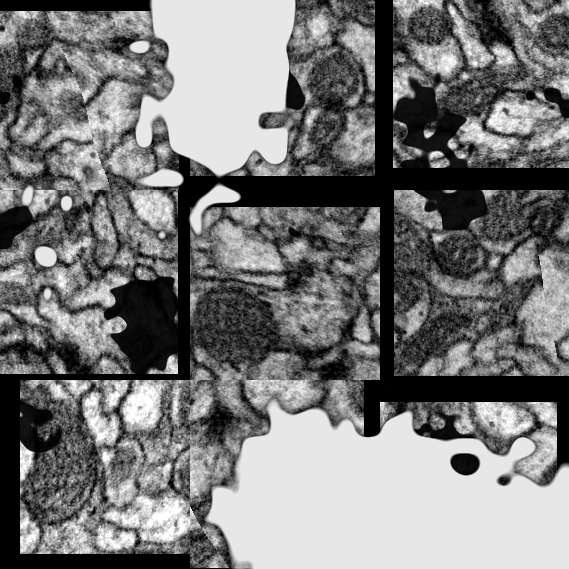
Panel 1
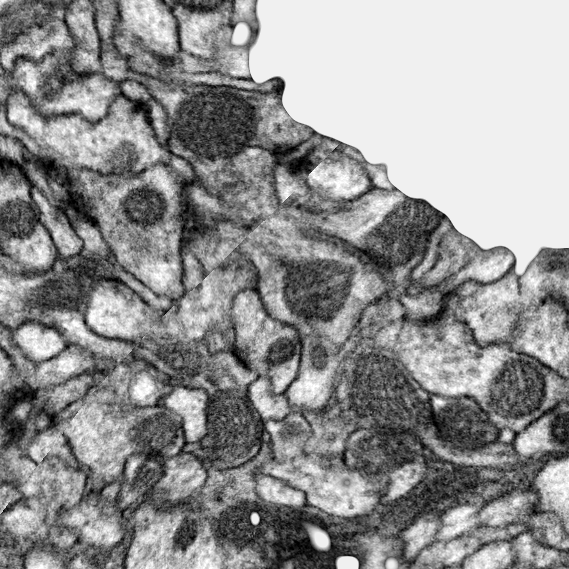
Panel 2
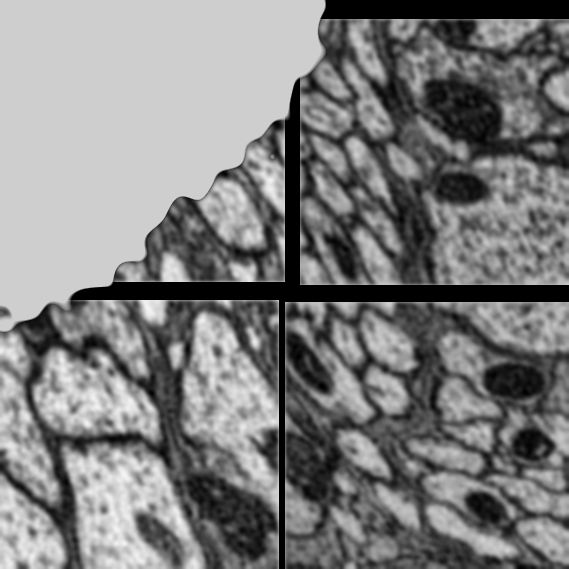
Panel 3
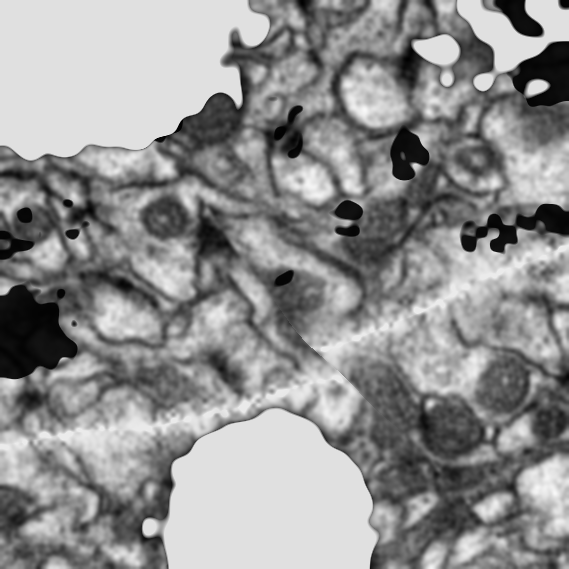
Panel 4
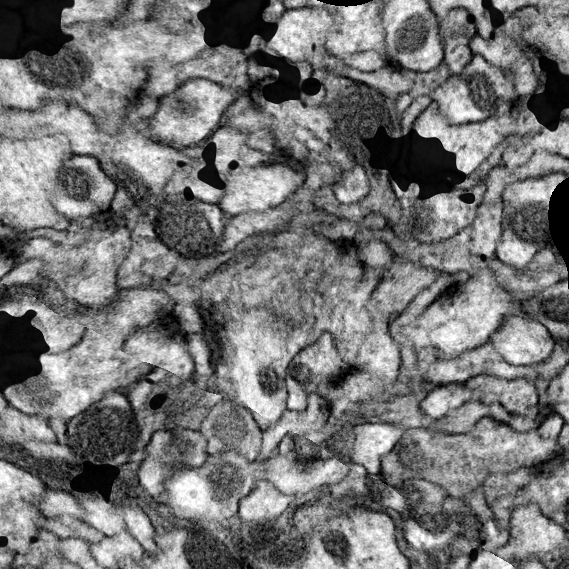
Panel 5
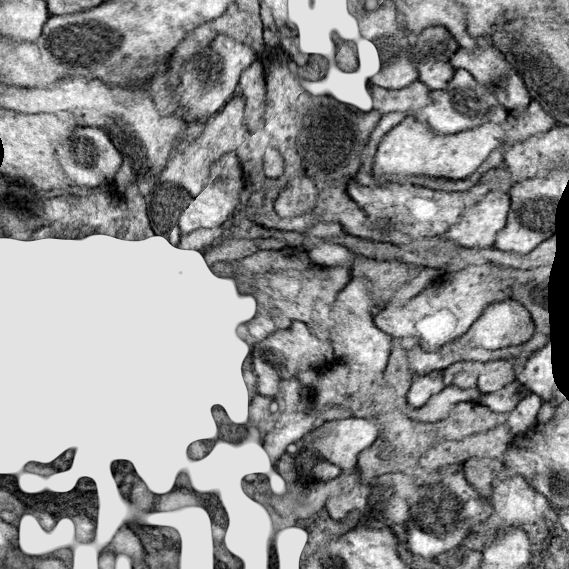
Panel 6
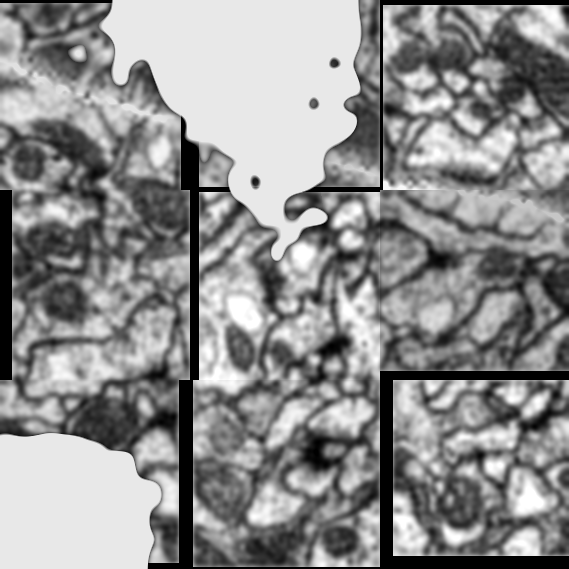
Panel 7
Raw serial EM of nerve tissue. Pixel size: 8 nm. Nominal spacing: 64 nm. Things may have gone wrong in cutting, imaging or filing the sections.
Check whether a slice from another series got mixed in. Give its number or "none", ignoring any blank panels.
3

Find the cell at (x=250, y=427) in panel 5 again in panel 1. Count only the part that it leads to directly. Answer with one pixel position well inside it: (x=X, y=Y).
(x=157, y=474)

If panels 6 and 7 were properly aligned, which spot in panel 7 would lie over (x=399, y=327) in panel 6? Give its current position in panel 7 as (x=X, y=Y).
(x=398, y=315)

